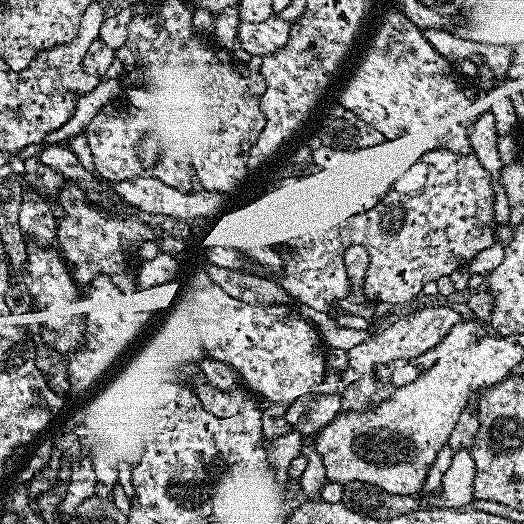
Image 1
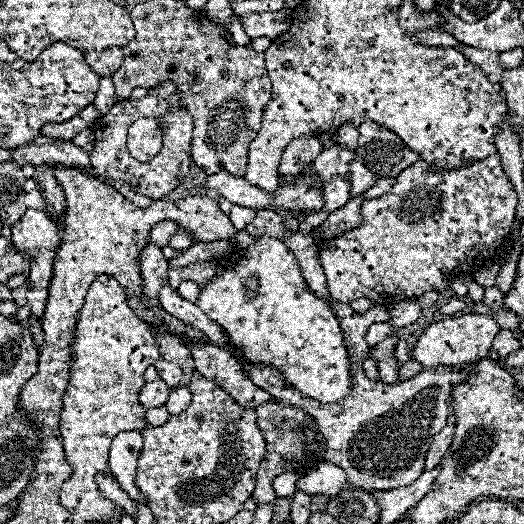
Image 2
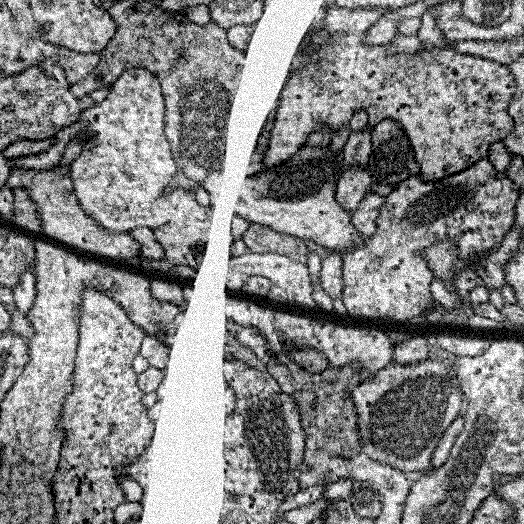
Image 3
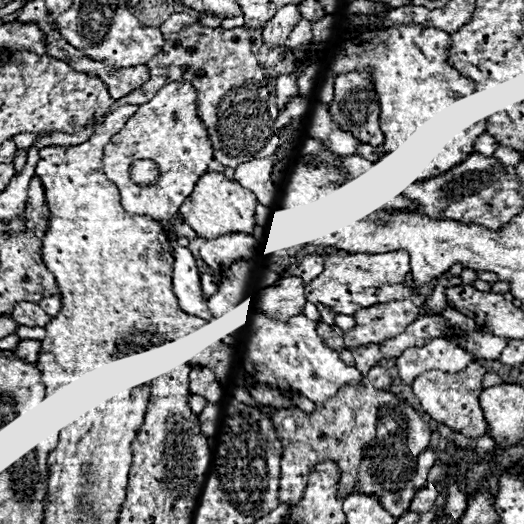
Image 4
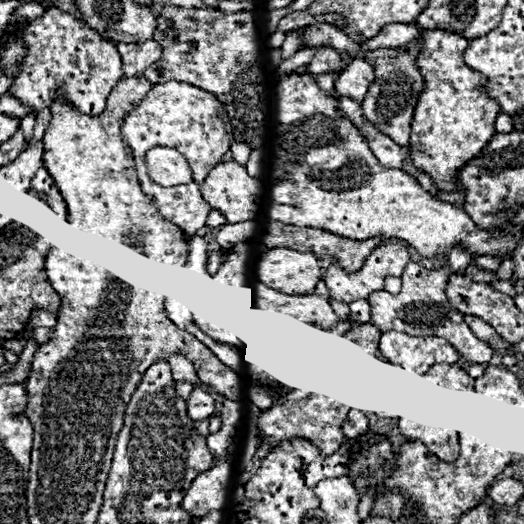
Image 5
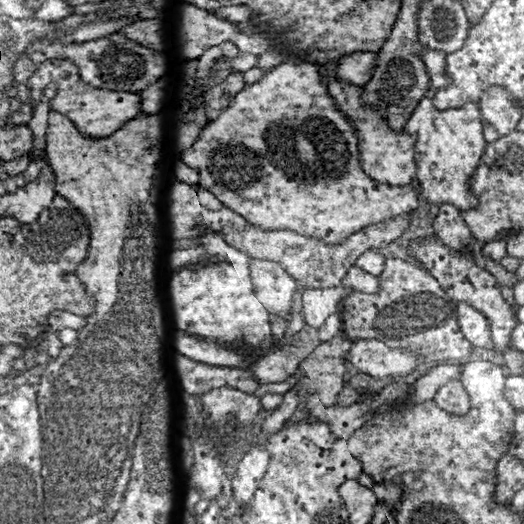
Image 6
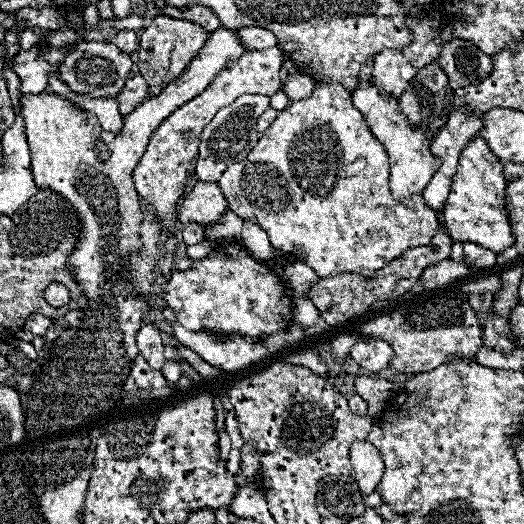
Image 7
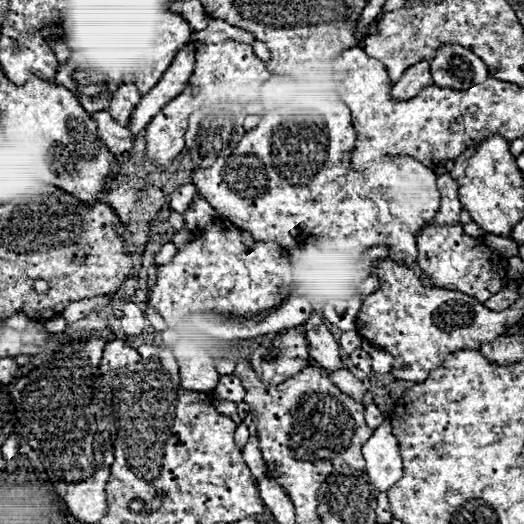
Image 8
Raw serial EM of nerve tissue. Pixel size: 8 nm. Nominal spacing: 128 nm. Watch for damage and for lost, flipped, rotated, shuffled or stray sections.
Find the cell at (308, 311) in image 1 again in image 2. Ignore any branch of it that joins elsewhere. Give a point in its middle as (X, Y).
(379, 331)

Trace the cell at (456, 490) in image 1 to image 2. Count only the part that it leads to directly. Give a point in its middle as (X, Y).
(394, 503)

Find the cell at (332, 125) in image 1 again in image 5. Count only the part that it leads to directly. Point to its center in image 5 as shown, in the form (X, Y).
(392, 100)

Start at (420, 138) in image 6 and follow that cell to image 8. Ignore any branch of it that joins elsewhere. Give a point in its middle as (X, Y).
(492, 189)

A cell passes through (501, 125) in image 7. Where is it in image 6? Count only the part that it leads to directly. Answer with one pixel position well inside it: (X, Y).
(497, 108)

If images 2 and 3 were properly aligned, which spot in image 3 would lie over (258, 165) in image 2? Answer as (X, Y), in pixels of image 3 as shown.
(260, 178)

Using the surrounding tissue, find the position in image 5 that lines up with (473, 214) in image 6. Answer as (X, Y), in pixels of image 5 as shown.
(483, 209)

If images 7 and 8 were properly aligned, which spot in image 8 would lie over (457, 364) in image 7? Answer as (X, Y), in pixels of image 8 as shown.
(472, 369)

